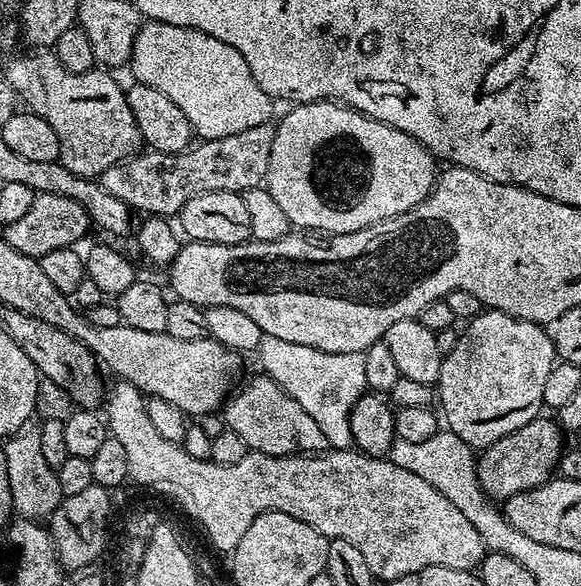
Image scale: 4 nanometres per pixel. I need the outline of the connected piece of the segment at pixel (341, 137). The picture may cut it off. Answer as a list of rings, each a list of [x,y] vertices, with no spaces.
[[[332,100],[294,104],[291,109],[282,121],[277,121],[264,187],[276,198],[280,210],[288,214],[295,229],[335,236],[364,230],[412,210],[434,188],[434,157],[414,136],[404,134],[404,130],[396,130],[396,126],[388,126]]]

